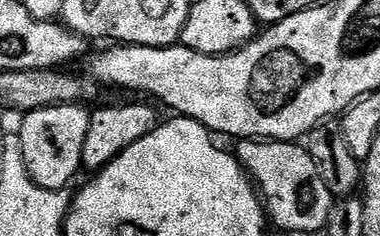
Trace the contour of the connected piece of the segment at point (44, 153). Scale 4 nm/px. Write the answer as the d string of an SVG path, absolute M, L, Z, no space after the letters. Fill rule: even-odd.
M84 103L52 104L20 117L21 157L30 178L43 190L60 192L82 171L83 142L87 139L87 126L91 115Z

